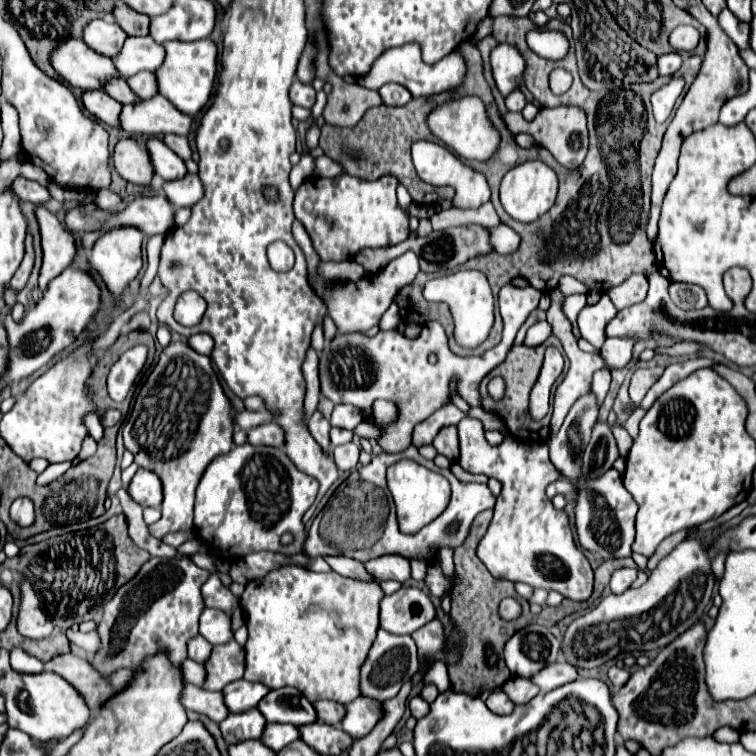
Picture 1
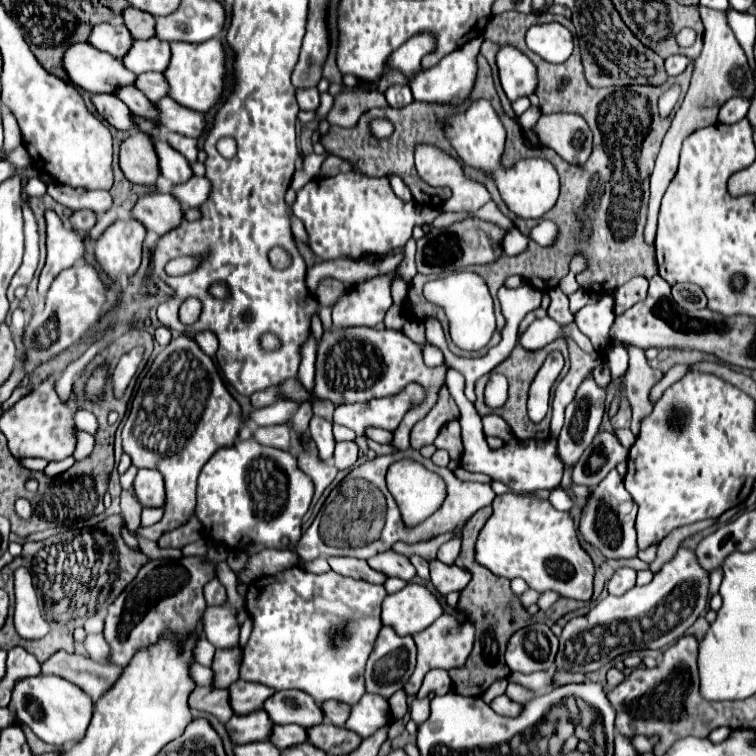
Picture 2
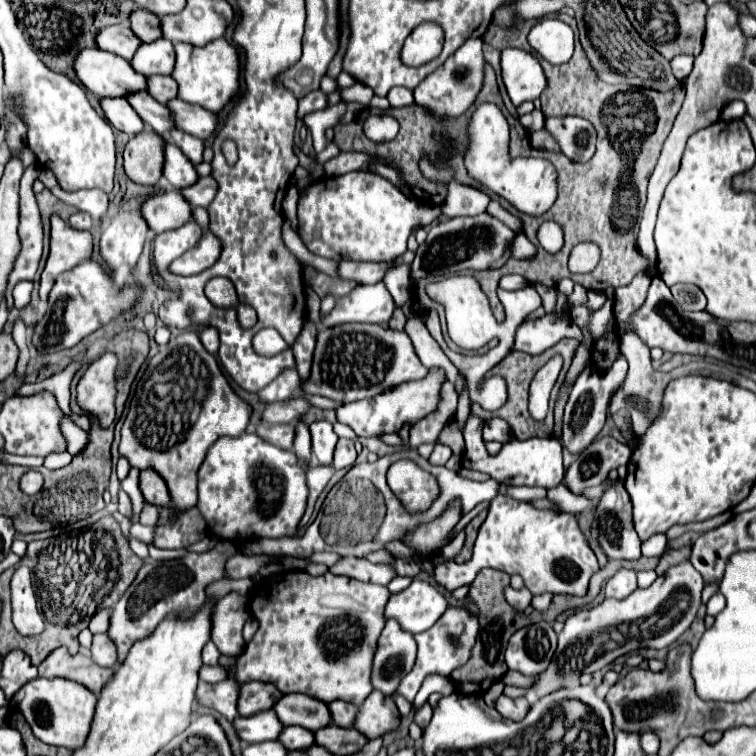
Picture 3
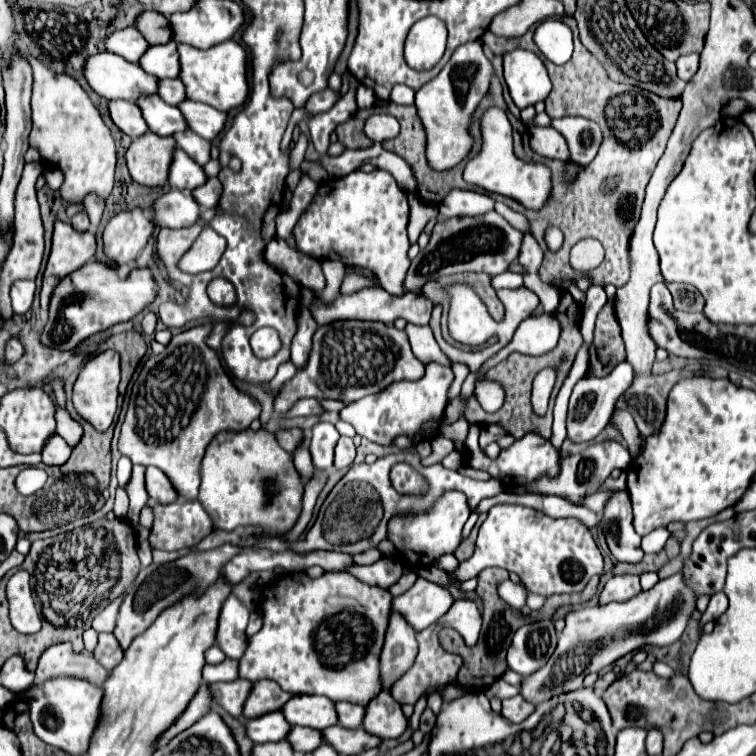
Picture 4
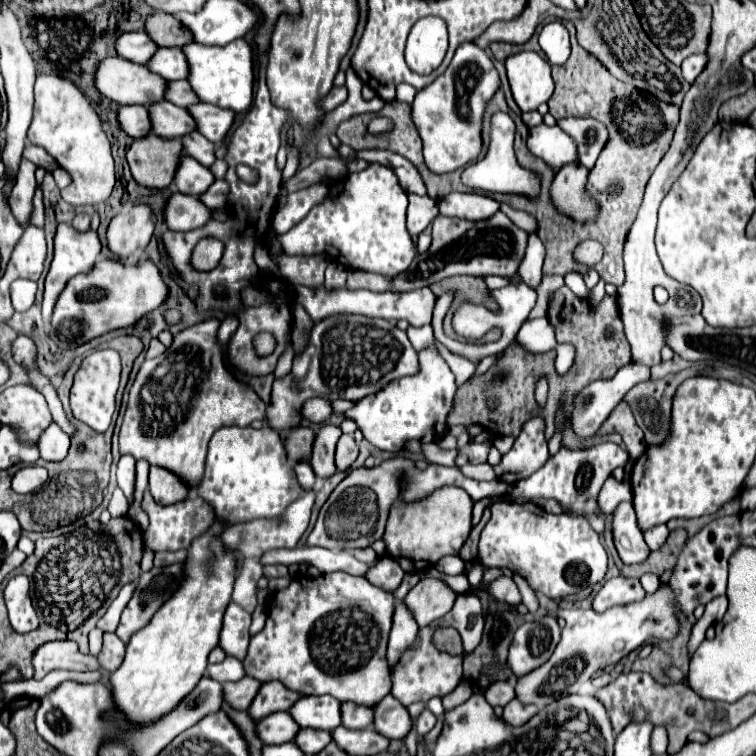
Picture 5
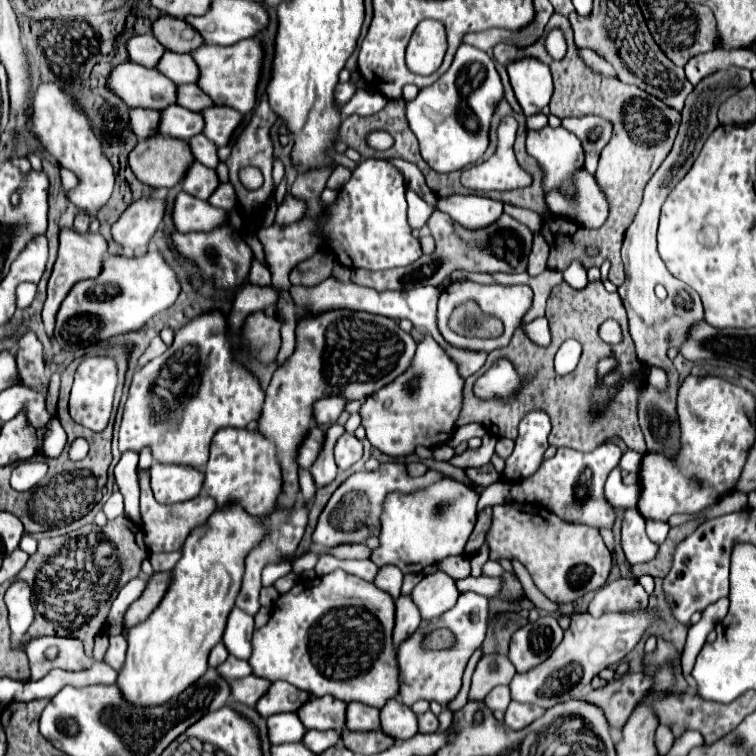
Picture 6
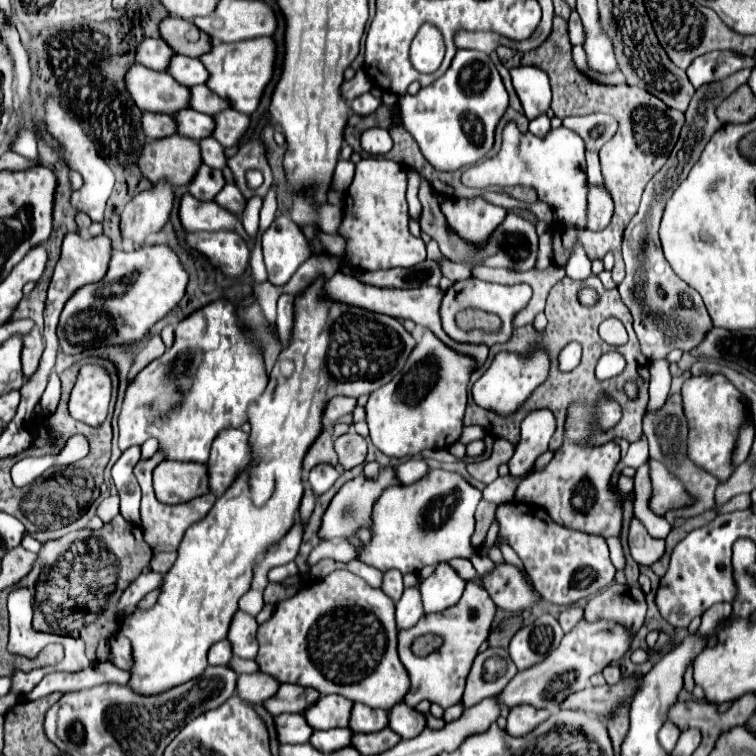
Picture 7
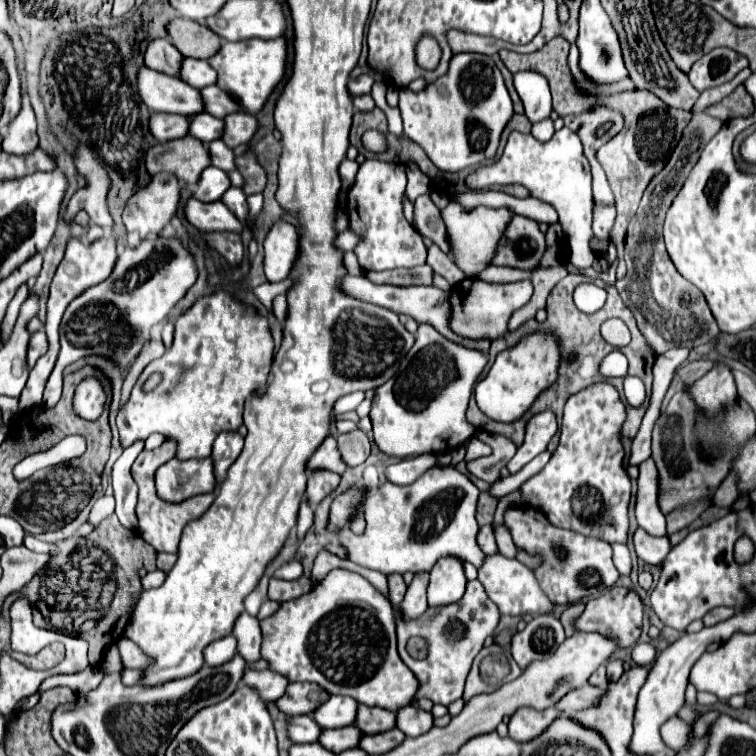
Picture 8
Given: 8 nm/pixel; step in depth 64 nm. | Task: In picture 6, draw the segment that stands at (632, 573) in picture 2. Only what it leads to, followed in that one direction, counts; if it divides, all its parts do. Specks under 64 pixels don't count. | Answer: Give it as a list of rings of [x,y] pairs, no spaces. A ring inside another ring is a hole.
[[[618,578],[600,588],[588,606],[588,614],[600,616],[606,612],[632,612],[648,606],[648,594],[636,580]]]

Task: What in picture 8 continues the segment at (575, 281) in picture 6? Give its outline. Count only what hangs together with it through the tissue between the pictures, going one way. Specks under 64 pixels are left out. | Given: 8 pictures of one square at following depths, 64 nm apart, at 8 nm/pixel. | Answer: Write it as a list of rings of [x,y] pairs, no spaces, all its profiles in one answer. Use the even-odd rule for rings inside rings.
[[[558,130],[552,140],[538,142],[532,134],[520,134],[512,132],[508,138],[508,144],[504,148],[502,158],[496,162],[482,166],[474,170],[466,184],[470,188],[488,188],[488,186],[504,186],[504,184],[522,184],[530,190],[530,196],[548,202],[558,212],[559,223],[564,228],[564,235],[568,242],[568,261],[576,268],[588,268],[592,266],[596,254],[592,250],[592,174],[590,164],[582,152],[580,138],[568,130]]]

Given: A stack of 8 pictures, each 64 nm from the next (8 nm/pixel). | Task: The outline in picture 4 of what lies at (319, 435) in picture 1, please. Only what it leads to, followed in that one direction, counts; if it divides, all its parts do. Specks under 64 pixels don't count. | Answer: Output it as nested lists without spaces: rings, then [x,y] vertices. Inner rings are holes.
[[[318,422],[312,428],[312,442],[310,442],[310,454],[316,470],[328,470],[332,468],[332,452],[338,442],[340,434],[334,428],[334,424]]]

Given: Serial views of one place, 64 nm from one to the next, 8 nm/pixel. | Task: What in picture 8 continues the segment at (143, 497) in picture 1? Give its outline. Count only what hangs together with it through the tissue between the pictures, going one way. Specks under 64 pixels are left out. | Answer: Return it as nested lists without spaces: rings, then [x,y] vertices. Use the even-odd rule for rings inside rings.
[[[172,458],[168,464],[162,464],[156,472],[156,490],[158,496],[168,502],[186,500],[188,496],[206,494],[216,490],[214,462],[212,458],[202,460],[178,460]]]

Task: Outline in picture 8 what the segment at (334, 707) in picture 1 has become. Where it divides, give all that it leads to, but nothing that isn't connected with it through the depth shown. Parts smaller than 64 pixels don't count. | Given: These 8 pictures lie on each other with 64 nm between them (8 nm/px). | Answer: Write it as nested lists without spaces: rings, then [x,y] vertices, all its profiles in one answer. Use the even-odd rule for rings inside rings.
[[[360,704],[356,726],[364,734],[380,734],[380,732],[396,728],[396,714],[386,708],[374,708],[374,706]]]

